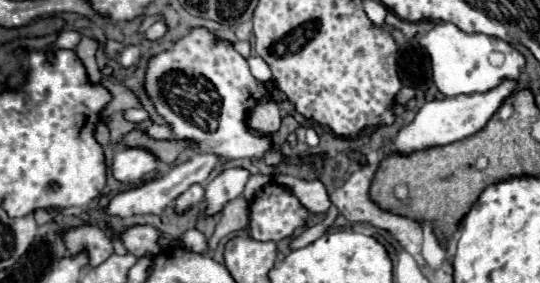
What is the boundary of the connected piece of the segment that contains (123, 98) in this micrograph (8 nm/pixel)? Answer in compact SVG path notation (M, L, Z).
M102 79L100 85L104 85L110 91L110 97L112 97L110 103L102 109L100 119L106 119L112 113L118 113L118 111L124 111L124 109L130 109L130 107L140 107L136 95L130 93L124 85L114 85L114 81L110 81L110 79Z

